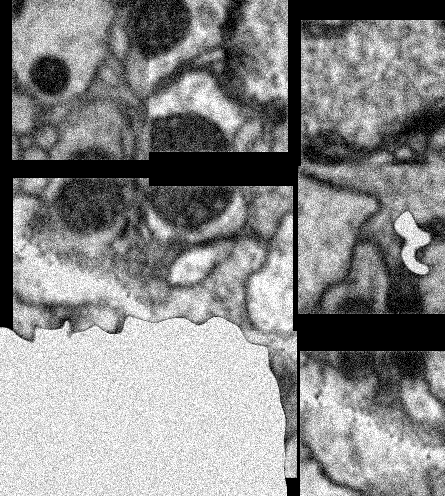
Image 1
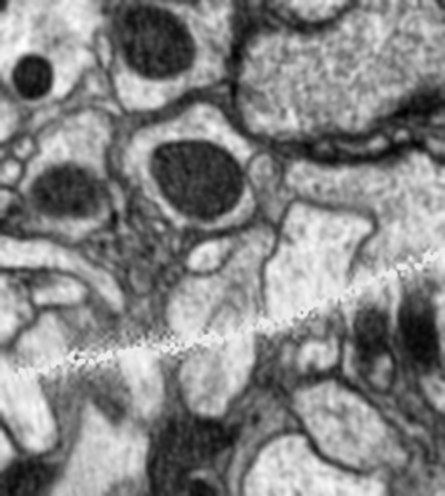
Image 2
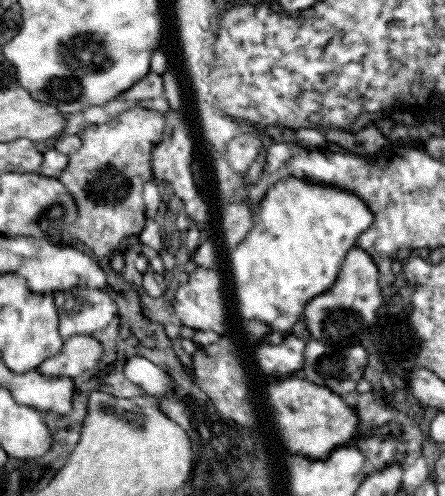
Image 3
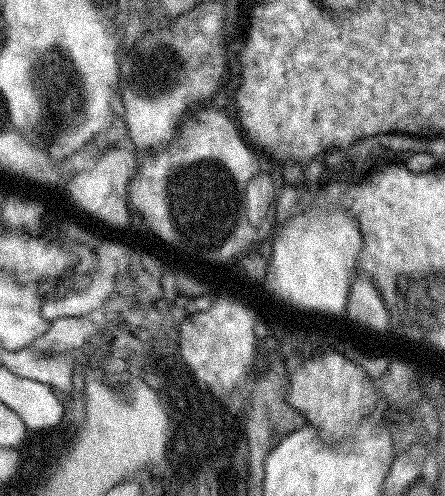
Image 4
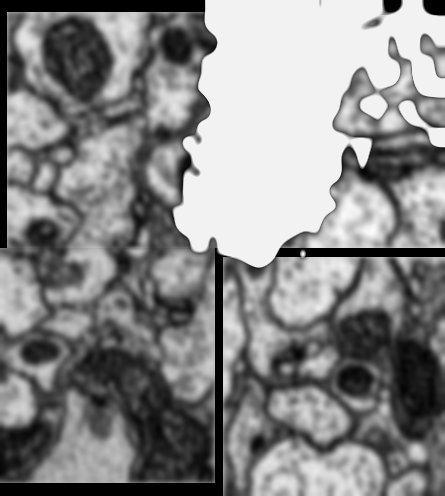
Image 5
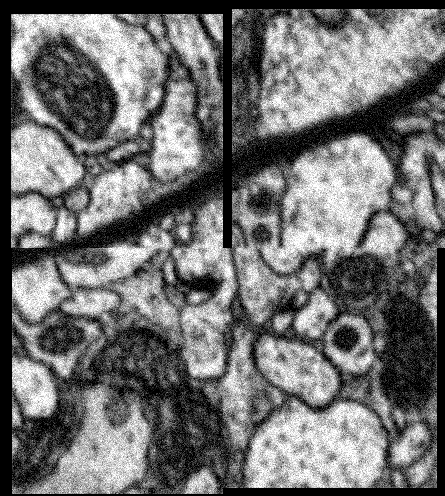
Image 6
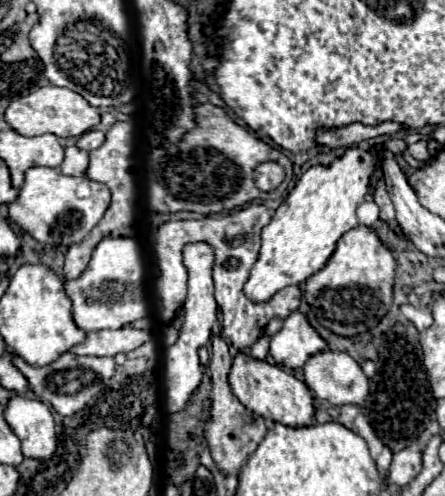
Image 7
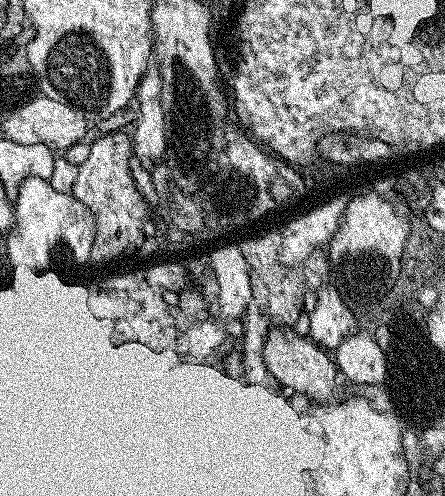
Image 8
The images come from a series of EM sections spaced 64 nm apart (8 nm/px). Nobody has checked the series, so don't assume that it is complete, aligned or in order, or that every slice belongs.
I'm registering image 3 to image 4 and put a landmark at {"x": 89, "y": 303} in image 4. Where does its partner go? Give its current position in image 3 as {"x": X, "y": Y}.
{"x": 103, "y": 319}

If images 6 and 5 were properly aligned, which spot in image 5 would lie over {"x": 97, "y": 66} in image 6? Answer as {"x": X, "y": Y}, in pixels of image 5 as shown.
{"x": 98, "y": 30}

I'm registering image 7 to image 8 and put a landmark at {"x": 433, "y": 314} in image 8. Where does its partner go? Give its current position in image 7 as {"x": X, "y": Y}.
{"x": 430, "y": 340}

